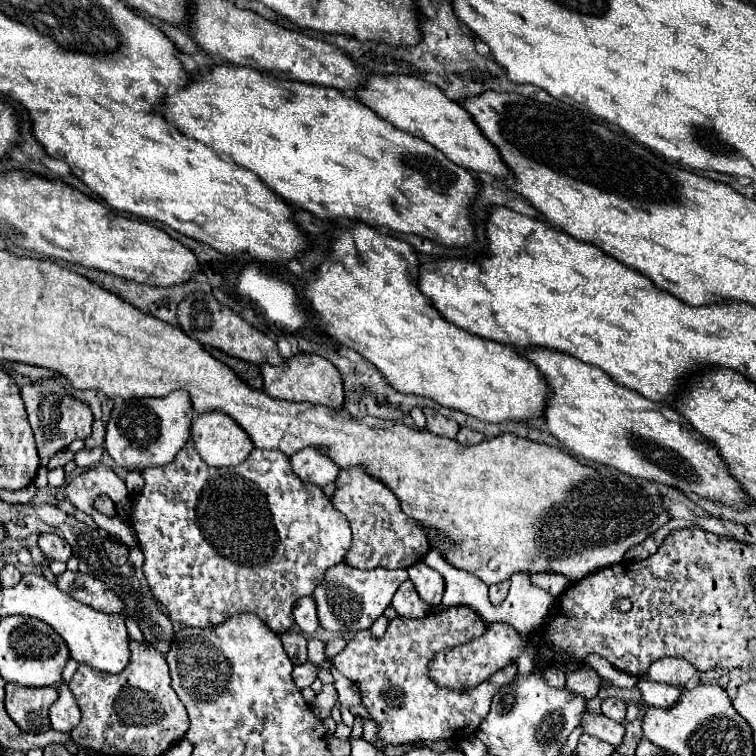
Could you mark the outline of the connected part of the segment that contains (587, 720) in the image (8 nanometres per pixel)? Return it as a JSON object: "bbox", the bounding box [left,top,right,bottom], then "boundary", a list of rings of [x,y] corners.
{"bbox":[582,711,626,747],"boundary":[[[586,711],[582,715],[582,727],[584,727],[584,733],[588,735],[594,735],[614,747],[622,745],[624,741],[624,735],[626,735],[626,729],[622,723],[616,723],[604,715],[596,715],[596,713],[590,713]]]}

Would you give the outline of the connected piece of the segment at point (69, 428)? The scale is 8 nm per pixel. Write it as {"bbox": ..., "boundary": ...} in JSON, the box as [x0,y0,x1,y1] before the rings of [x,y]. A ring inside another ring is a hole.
{"bbox":[20,379,94,465],"boundary":[[[38,379],[30,385],[24,385],[20,389],[24,405],[26,405],[26,413],[28,413],[28,421],[32,425],[34,437],[36,437],[36,447],[38,447],[38,455],[42,465],[48,465],[50,457],[62,449],[66,449],[72,441],[76,439],[86,439],[92,433],[92,423],[94,423],[94,415],[88,403],[74,399],[72,395],[66,393],[64,385],[58,383],[58,379]]]}

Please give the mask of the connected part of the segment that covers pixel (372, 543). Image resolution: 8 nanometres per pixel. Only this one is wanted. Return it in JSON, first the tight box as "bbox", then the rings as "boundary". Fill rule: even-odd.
{"bbox":[332,467,430,569],"boundary":[[[350,467],[340,471],[332,503],[350,521],[352,549],[346,555],[346,563],[356,569],[408,569],[414,563],[422,561],[424,555],[430,551],[424,527],[420,527],[420,523],[416,523],[414,519],[406,517],[400,501],[390,491],[390,487],[368,475],[364,467]]]}

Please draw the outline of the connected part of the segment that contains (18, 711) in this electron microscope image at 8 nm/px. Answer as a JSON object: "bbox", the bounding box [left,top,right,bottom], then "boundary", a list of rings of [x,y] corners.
{"bbox":[6,683,58,733],"boundary":[[[8,683],[6,685],[6,711],[12,721],[22,731],[42,733],[50,729],[48,709],[56,703],[58,689],[56,687],[18,687]]]}

